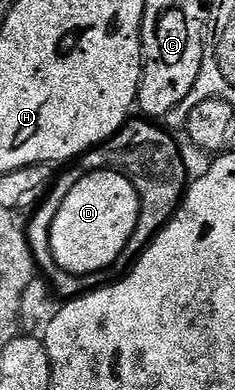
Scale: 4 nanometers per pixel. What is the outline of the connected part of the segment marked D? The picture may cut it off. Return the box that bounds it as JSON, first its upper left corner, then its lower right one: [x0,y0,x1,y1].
[51,167,140,277]

